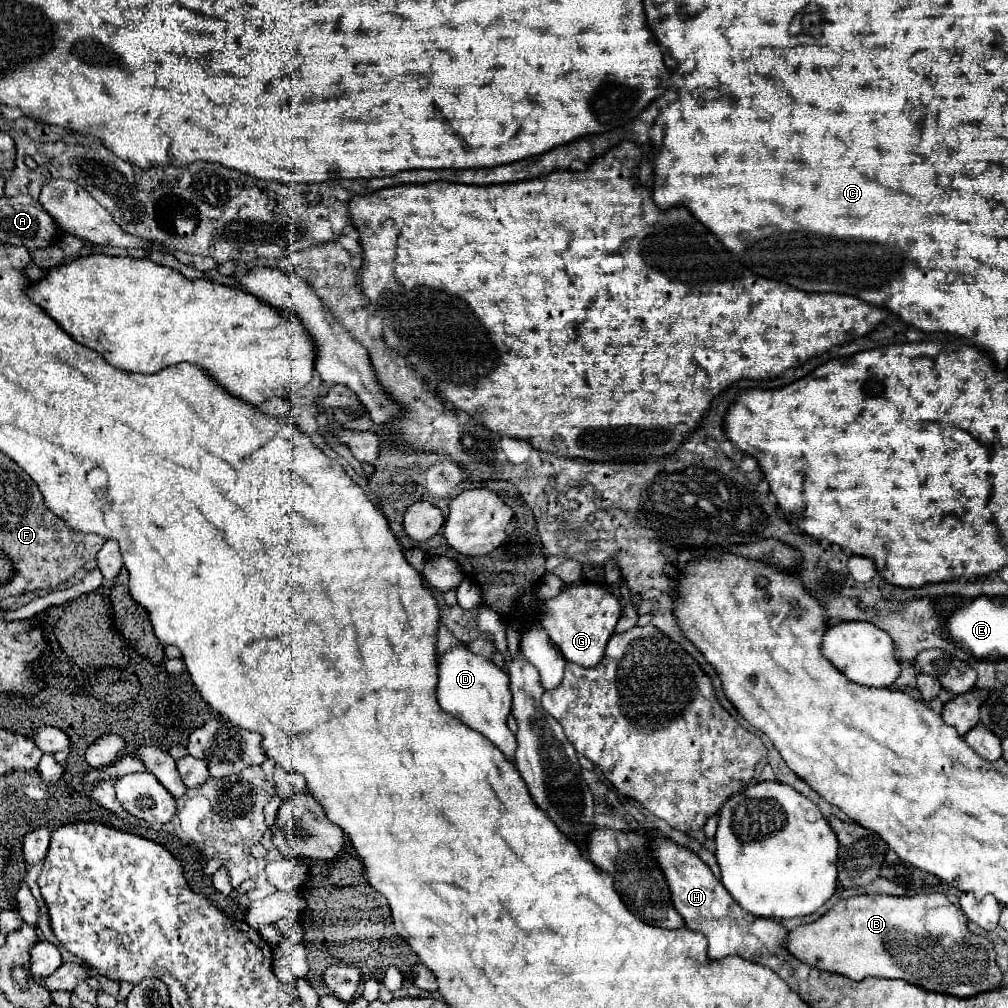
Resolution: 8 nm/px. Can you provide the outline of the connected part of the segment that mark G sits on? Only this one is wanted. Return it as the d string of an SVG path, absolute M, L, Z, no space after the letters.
M577 583L565 587L557 597L547 599L541 609L541 625L563 657L581 667L595 667L605 653L605 645L621 617L621 605L613 593L597 583Z

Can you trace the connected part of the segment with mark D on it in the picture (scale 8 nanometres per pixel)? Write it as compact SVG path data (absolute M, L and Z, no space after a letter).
M465 643L451 647L447 653L437 659L439 683L437 683L437 701L441 709L453 717L457 717L467 727L485 735L507 759L515 755L515 735L507 727L507 717L511 711L511 691L509 677L497 667L493 661L483 655L475 655L469 651Z

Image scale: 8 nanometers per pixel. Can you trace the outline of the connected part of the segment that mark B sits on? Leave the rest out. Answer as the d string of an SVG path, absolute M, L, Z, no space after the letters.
M931 893L931 895L917 895L917 897L891 897L891 895L855 895L849 899L841 899L837 905L833 905L821 919L799 925L787 933L785 939L787 951L795 955L799 961L819 967L823 971L841 973L843 963L849 971L855 971L859 975L859 981L865 977L897 977L903 969L899 965L905 965L909 979L907 983L913 983L917 987L923 987L927 991L947 993L947 995L959 995L959 997L973 997L977 993L995 989L1001 985L1001 971L995 963L995 947L985 935L977 935L969 929L967 919L963 911L951 903L943 893Z

